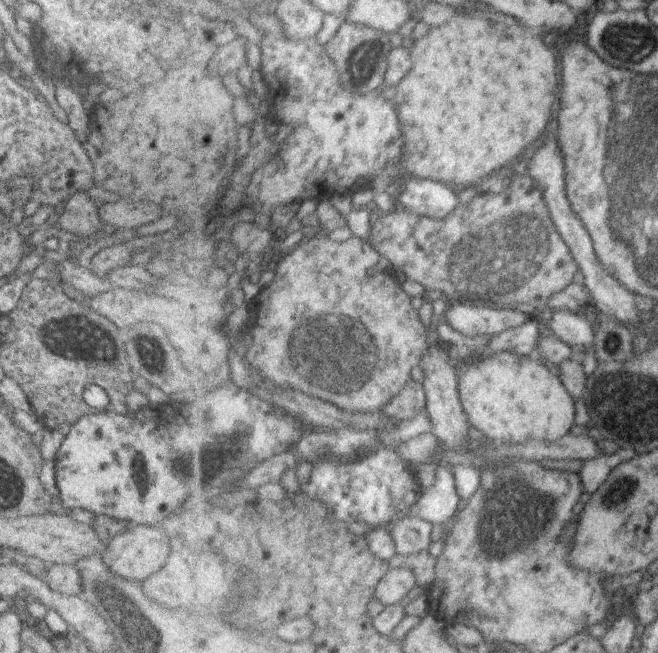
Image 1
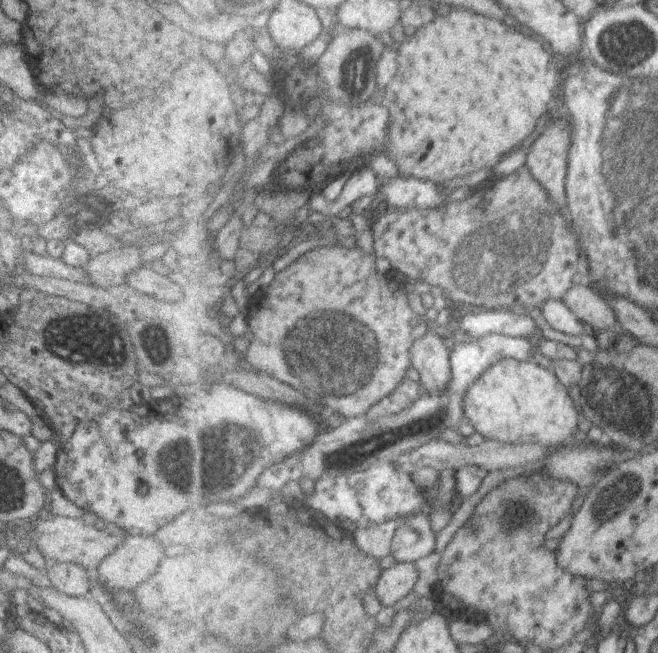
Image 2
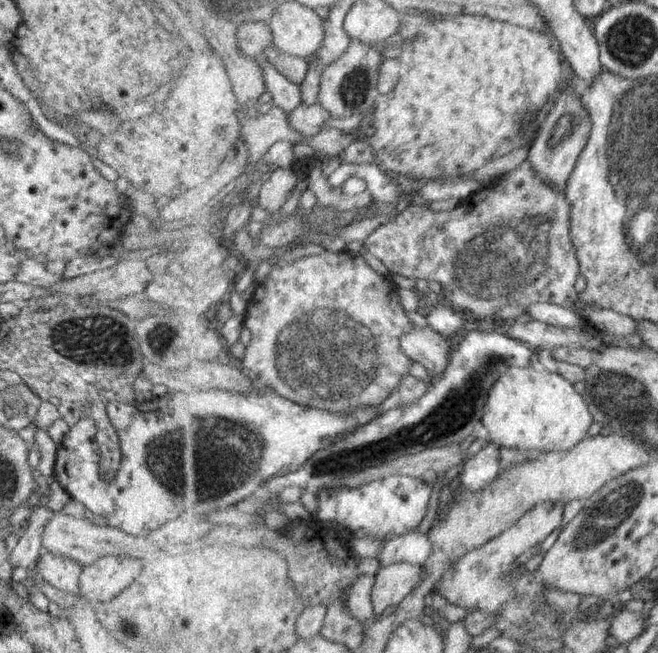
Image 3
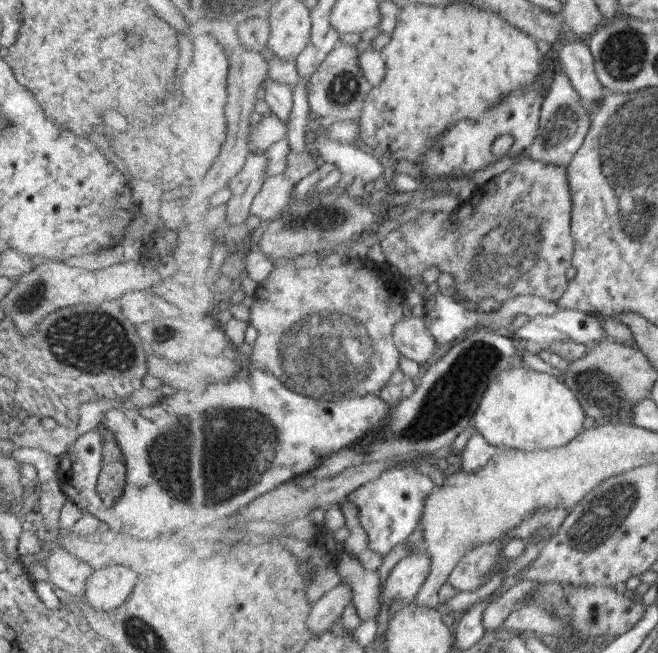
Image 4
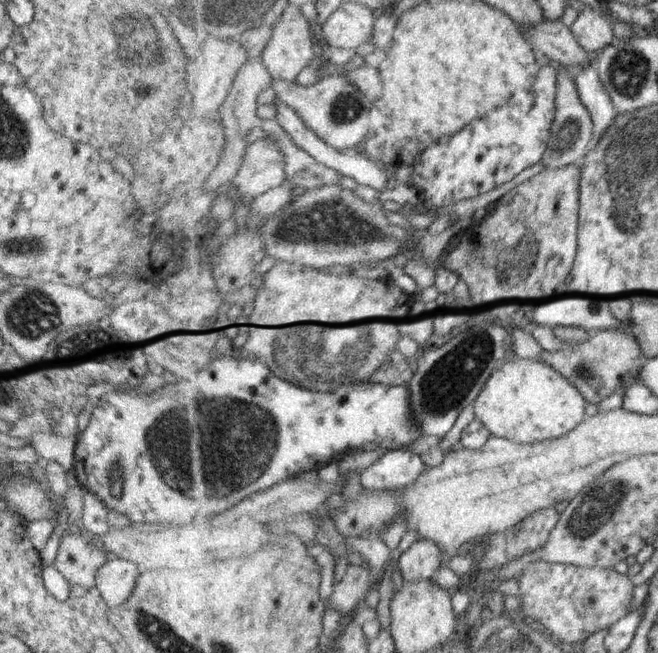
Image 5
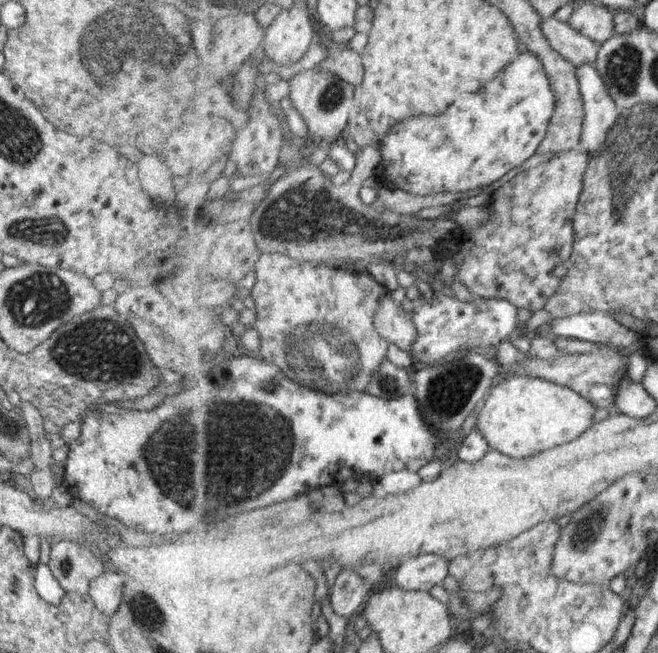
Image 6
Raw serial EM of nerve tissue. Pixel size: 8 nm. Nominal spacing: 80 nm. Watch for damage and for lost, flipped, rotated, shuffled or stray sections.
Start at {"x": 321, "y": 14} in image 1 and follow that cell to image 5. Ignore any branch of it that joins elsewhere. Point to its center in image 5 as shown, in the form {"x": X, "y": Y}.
{"x": 291, "y": 50}

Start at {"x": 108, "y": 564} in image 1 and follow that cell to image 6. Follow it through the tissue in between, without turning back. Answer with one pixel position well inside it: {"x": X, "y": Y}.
{"x": 105, "y": 592}

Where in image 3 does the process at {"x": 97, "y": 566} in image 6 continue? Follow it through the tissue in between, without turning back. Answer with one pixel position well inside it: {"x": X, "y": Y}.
{"x": 64, "y": 574}

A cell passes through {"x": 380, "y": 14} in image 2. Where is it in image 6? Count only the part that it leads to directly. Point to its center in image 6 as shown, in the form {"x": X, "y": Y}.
{"x": 338, "y": 8}

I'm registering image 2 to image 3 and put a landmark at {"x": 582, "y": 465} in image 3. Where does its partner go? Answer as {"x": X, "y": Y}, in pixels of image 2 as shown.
{"x": 577, "y": 461}

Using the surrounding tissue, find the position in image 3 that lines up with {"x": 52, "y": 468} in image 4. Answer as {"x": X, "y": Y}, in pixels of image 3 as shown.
{"x": 51, "y": 457}

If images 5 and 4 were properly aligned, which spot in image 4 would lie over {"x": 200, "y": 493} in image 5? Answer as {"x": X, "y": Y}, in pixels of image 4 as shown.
{"x": 198, "y": 500}

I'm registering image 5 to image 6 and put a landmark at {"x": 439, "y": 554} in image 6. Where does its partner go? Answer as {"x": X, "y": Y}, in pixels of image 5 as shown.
{"x": 444, "y": 539}

